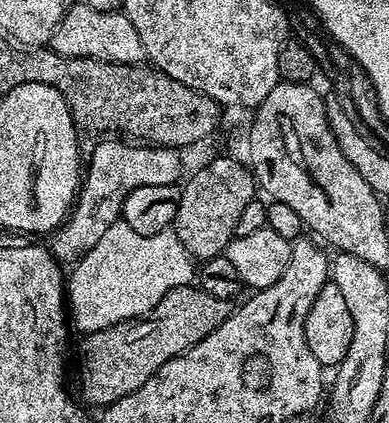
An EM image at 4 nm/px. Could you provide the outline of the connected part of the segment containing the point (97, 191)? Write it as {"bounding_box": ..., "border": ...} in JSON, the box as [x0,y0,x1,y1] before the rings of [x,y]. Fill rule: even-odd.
{"bounding_box":[48,142,183,264],"border":[[[102,142],[90,154],[84,166],[84,177],[76,201],[60,229],[48,242],[48,249],[59,263],[73,264],[83,258],[108,232],[113,222],[122,217],[122,205],[126,194],[136,188],[148,188],[156,184],[175,185],[183,177],[182,158],[177,149],[169,146],[151,146],[149,144],[127,144],[122,142]]]}

